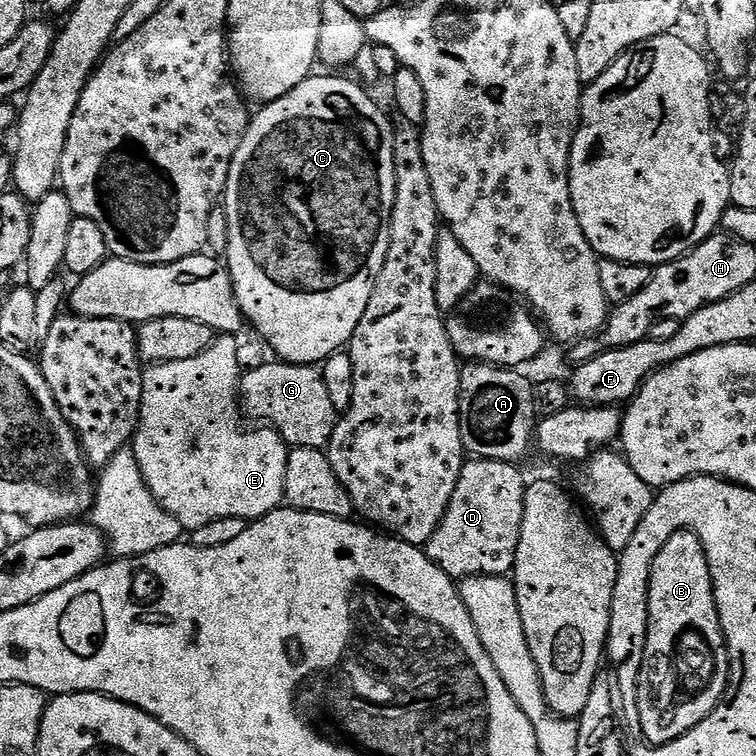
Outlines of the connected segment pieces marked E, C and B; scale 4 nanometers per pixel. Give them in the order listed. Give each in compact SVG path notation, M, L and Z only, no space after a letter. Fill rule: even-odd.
M232 338L217 339L198 358L186 358L178 362L166 362L154 364L147 369L145 380L142 382L142 406L140 407L140 427L136 429L134 441L130 449L136 455L138 466L141 467L142 478L149 487L154 498L165 508L170 515L181 523L184 530L191 530L198 526L206 526L206 522L215 522L217 518L242 518L245 522L260 520L266 514L270 514L275 508L285 503L284 479L286 478L286 462L288 461L289 445L277 434L271 426L252 426L256 428L243 428L240 425L240 412L242 416L242 404L238 399L240 390L240 352Z
M313 74L308 77L307 80L303 80L302 83L294 90L290 90L290 94L286 94L282 98L278 98L274 102L263 105L259 109L260 113L253 115L248 121L248 129L246 134L242 138L242 146L238 146L238 154L234 154L234 162L230 166L230 174L228 175L228 181L224 187L224 194L222 197L222 206L226 210L228 215L228 221L230 222L230 242L228 243L228 251L226 253L226 267L230 278L232 279L232 289L236 295L236 301L238 306L242 310L245 321L249 325L253 324L256 327L256 332L277 352L281 361L289 364L307 364L309 366L319 365L321 362L328 359L329 356L333 356L334 353L341 351L351 341L354 330L358 330L358 322L362 322L362 314L366 314L366 305L370 303L370 294L374 294L374 286L376 285L376 279L378 274L382 270L382 266L386 262L386 254L388 253L388 231L390 230L390 214L392 213L392 207L394 206L394 150L392 149L392 133L394 131L393 121L387 120L384 117L384 112L355 84L352 80L343 80L340 74L326 74L330 76L319 76L319 74Z
M692 529L672 534L651 564L647 590L646 646L638 666L641 668L636 682L636 712L640 730L649 747L660 747L676 741L704 721L717 708L718 702L724 699L729 676L728 648L714 598L709 560L701 539ZM701 624L708 628L710 642L718 652L720 668L710 690L698 700L686 702L680 696L678 676L673 668L673 648L686 626Z

